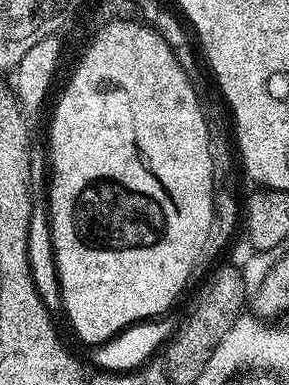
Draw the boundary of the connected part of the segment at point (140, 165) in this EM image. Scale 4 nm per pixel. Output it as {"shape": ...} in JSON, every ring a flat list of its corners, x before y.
{"shape":[[116,21,108,24,102,30,91,37,90,47,82,54,82,59,78,62,78,67,70,74,70,79,66,82,66,87,62,90,62,95,58,98,58,103,54,106,54,119,50,122,50,148,48,147,48,166,52,173,48,178,48,207,50,218,51,240,53,242,54,260,57,266,58,282,61,286,62,305,64,314,70,317,70,326,89,344,99,344,107,342,110,338,121,333,127,326,132,326,138,322,145,322,149,319,157,319,165,315,166,309,178,298,178,293,186,286,186,281,190,278,190,273,194,270,194,265,198,262,198,257,202,254,202,249,207,249,210,241,210,229,212,228,212,216,214,215,214,192,216,183,214,183,214,158,210,155,210,130,206,127,206,114,202,111,202,106,198,103,198,94,194,91,194,86,190,83,187,67,181,66,178,62,177,53,164,41,158,31,152,26,143,24,141,21]]}

